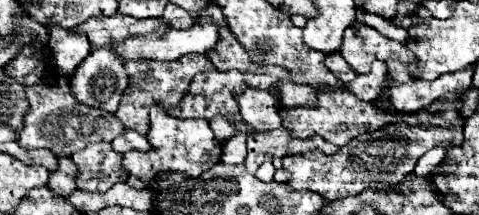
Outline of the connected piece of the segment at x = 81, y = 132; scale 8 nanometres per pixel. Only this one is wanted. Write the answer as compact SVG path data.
M56 78L52 82L40 82L32 88L26 88L30 110L24 118L24 130L20 130L18 144L24 148L48 148L54 154L74 154L90 142L106 140L112 142L126 128L110 112L104 112L94 106L84 106L76 100L66 78Z

